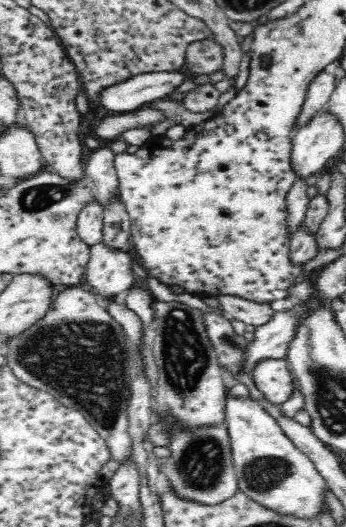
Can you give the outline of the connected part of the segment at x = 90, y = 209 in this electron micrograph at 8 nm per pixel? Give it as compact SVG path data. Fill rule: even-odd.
M93 197L90 201L85 201L79 211L76 229L83 242L86 242L89 246L102 240L103 209L104 206L101 205L101 201L97 197Z

